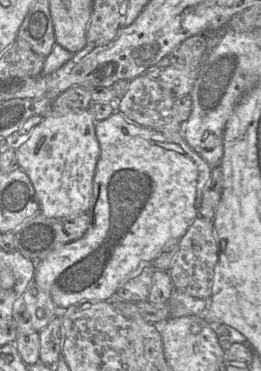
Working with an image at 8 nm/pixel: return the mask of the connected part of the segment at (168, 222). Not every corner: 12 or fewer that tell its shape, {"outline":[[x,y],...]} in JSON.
{"outline":[[118,111],[82,238],[35,264],[60,310],[111,300],[199,216],[212,167]]}

